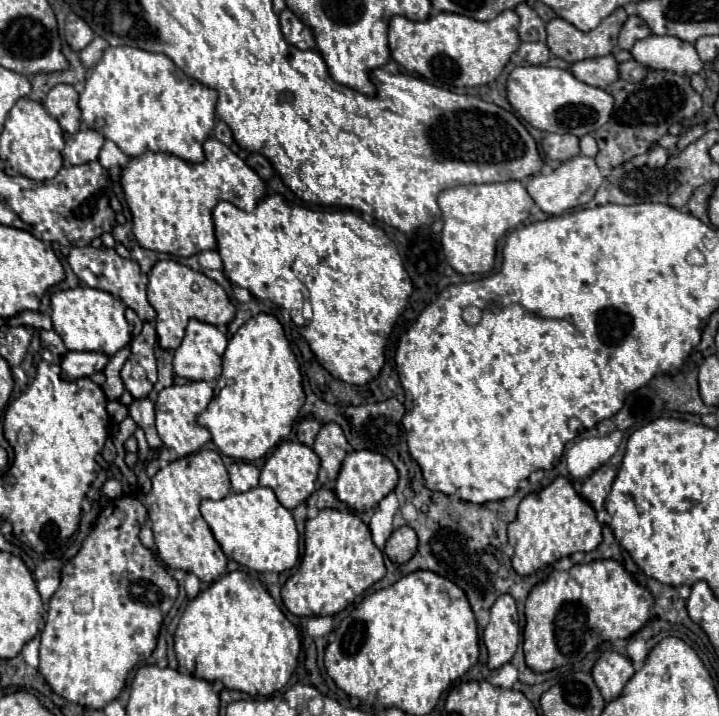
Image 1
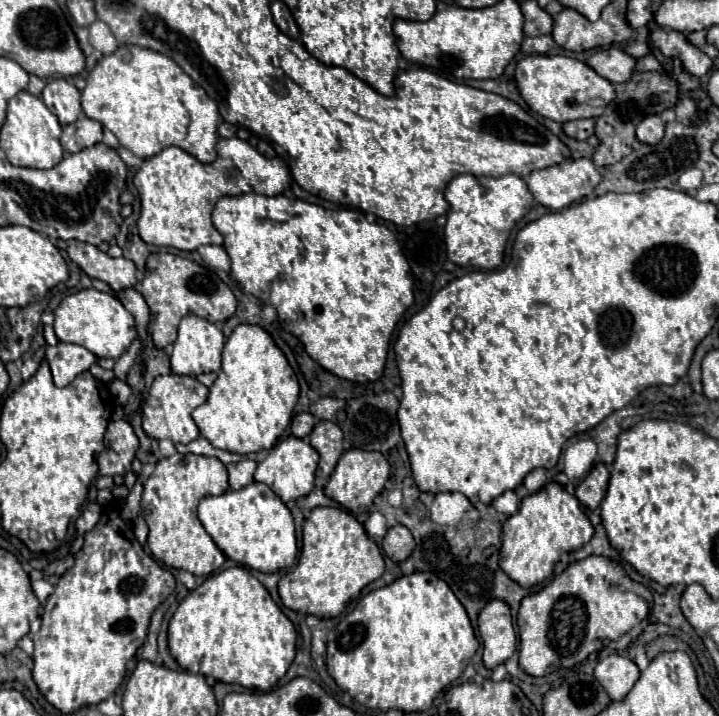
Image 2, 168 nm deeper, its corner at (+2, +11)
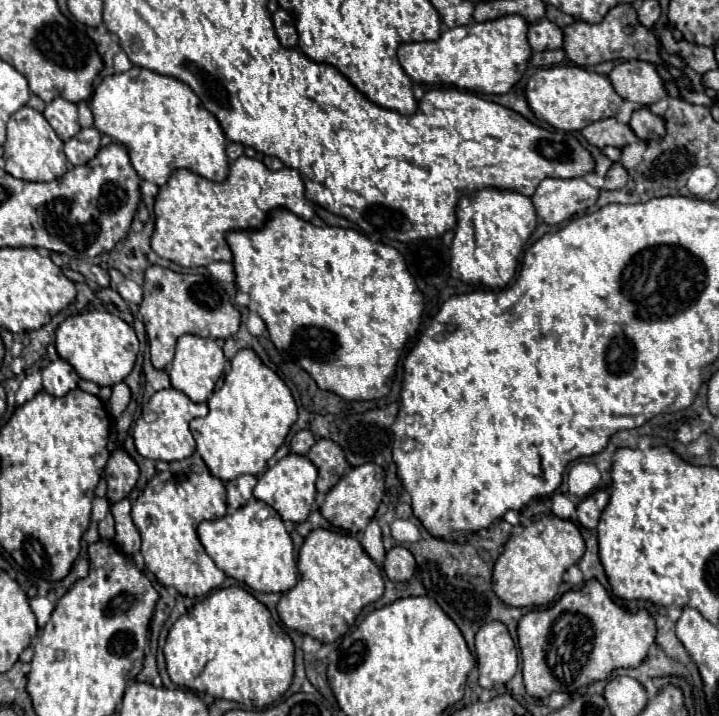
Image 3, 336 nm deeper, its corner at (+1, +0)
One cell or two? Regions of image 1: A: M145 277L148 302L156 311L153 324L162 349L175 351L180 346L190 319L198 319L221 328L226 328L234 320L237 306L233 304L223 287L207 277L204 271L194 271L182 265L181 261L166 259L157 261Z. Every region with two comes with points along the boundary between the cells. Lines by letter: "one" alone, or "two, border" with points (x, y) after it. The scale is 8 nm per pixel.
A: one

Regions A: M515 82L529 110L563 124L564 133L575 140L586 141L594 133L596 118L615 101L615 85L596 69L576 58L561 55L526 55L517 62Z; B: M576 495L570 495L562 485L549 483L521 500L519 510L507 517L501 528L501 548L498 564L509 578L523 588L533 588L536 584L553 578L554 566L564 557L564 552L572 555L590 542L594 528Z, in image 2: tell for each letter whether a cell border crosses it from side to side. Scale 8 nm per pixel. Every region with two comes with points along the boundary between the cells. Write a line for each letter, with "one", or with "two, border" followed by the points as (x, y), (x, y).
A: two, border (595, 119), (593, 117), (582, 117), (562, 123)
B: one

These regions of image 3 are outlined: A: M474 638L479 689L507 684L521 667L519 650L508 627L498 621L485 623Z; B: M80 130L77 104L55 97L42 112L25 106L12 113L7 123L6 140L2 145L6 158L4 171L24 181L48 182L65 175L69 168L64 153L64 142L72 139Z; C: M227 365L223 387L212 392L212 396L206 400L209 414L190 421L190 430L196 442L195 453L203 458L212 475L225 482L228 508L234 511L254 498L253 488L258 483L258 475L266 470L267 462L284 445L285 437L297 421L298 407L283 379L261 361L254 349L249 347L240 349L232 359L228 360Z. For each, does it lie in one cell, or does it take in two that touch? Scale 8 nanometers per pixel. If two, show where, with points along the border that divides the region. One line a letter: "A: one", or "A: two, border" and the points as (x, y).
A: one
B: two, border (42, 112), (48, 124), (63, 142)
C: two, border (257, 476), (255, 474), (243, 473), (225, 482)

